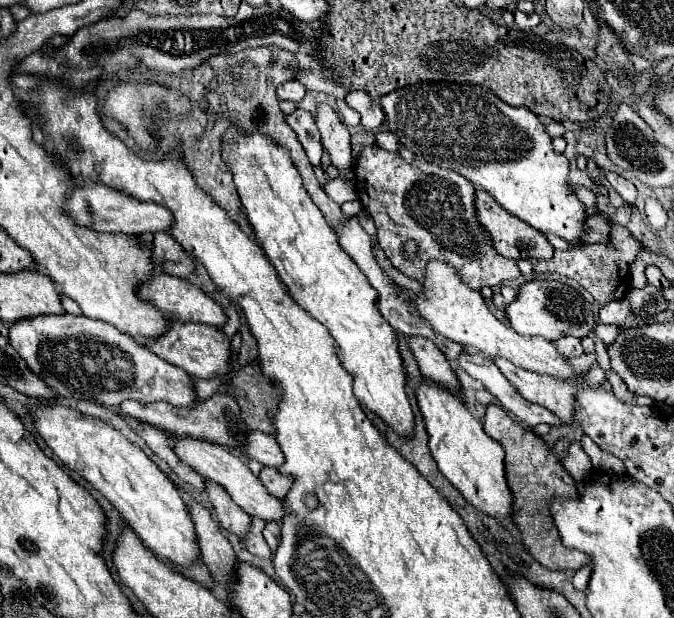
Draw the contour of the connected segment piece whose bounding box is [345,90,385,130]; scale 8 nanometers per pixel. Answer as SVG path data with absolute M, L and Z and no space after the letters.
M351 90L345 100L347 100L347 104L349 104L351 108L355 108L355 110L361 114L361 124L363 124L363 128L375 130L375 128L383 126L383 122L385 122L385 112L383 112L383 108L381 108L381 104L379 104L377 98L371 98L371 96L369 96L367 92L363 92L363 90Z

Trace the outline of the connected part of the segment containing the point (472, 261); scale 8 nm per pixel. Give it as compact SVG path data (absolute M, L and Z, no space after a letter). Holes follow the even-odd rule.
M379 146L363 148L355 164L355 174L357 184L361 184L359 196L363 198L363 206L379 230L379 246L403 274L421 282L425 264L431 258L453 264L461 276L465 276L465 282L477 290L483 286L501 286L503 282L515 280L521 274L517 260L501 256L493 248L489 234L479 224L475 212L475 186L467 178L433 162L405 162L399 154L391 154ZM407 240L417 244L415 262L421 264L419 268L413 268L403 250Z

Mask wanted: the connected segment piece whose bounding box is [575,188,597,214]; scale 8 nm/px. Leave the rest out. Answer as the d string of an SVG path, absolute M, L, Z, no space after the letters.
M575 188L579 200L585 204L585 208L589 208L589 214L595 214L597 212L597 206L595 206L595 194L589 190L589 188Z

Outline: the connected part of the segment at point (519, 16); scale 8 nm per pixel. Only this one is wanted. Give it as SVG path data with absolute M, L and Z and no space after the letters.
M515 12L515 24L521 28L521 30L527 30L527 28L533 28L541 22L539 14L523 14L523 12Z

